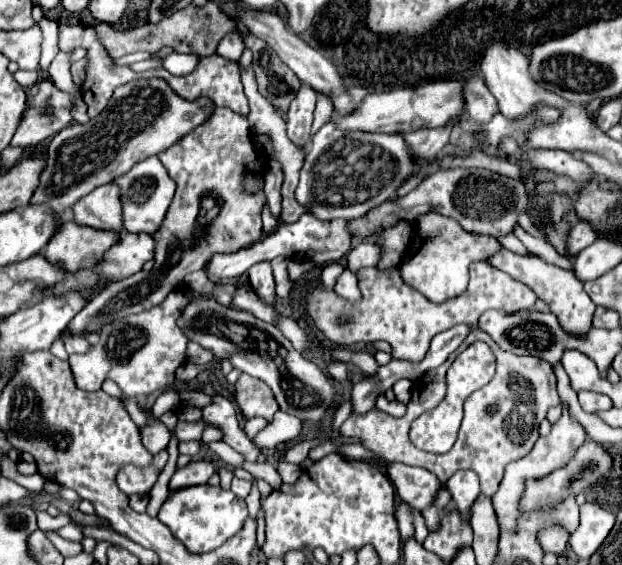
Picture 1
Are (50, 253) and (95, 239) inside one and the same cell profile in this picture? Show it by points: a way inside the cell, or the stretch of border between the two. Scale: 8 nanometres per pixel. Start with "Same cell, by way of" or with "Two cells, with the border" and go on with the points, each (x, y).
Same cell, by way of (61, 255)

